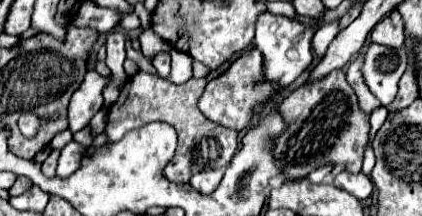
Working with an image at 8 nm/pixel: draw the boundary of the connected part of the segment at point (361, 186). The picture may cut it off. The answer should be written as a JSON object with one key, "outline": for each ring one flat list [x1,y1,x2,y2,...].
{"outline":[[340,171,336,177,334,177,334,185,352,193,356,199,368,199,372,195,372,181,368,175,354,175,354,173,348,173,348,171]]}

